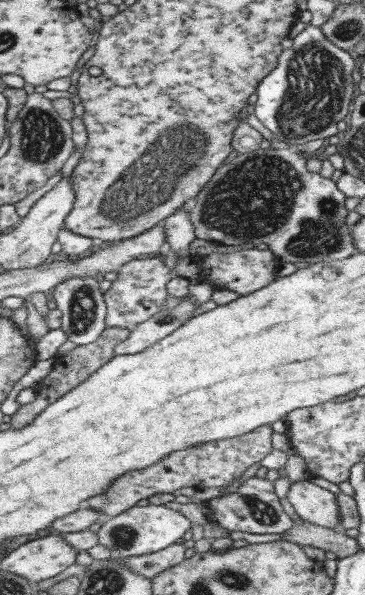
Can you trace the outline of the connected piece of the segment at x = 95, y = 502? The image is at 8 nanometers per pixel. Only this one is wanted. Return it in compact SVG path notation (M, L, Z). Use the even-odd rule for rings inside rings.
M270 424L261 425L249 433L230 437L229 439L218 439L208 441L199 445L192 445L187 449L172 451L157 463L128 471L120 475L106 490L105 493L94 495L80 504L81 508L93 508L100 513L96 523L105 521L130 507L135 506L137 501L145 499L155 493L176 494L180 487L192 487L194 490L205 487L224 487L232 483L233 479L241 476L247 467L257 463L272 450Z

